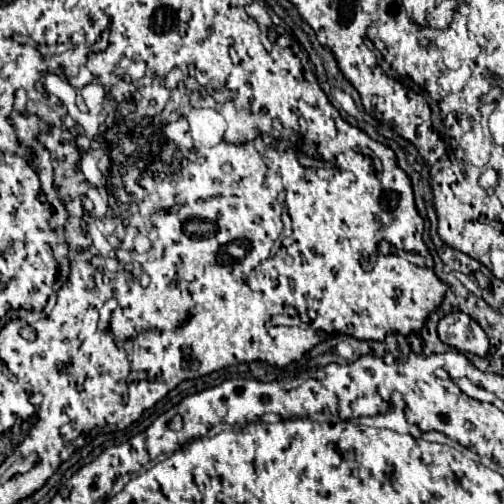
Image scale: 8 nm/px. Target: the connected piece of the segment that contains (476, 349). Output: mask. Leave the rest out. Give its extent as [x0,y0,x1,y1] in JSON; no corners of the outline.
[438,312,490,358]

